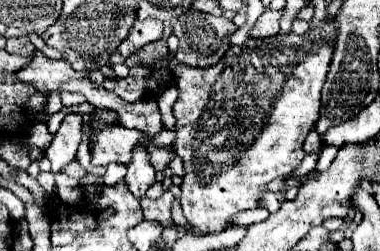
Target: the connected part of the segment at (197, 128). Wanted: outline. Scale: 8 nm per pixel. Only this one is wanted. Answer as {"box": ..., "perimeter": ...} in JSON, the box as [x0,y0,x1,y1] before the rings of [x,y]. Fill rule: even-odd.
{"box":[167,16,337,234],"perimeter":[[[331,16],[327,26],[311,26],[307,34],[297,36],[295,32],[277,34],[271,38],[249,38],[241,46],[231,46],[219,64],[197,70],[179,64],[174,57],[179,46],[175,35],[167,39],[168,51],[173,64],[175,84],[179,98],[173,106],[177,118],[177,138],[175,152],[183,158],[185,178],[181,184],[181,208],[187,222],[193,226],[193,234],[217,234],[225,230],[227,220],[241,210],[257,208],[259,196],[265,192],[265,186],[273,178],[285,178],[291,174],[301,160],[305,158],[303,142],[309,130],[319,120],[321,108],[321,86],[329,72],[333,58],[335,38],[337,38],[337,20]],[[243,74],[261,74],[255,82],[245,82]],[[281,74],[289,74],[289,80],[283,84]]]}

